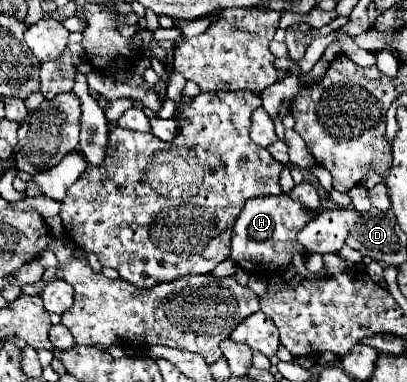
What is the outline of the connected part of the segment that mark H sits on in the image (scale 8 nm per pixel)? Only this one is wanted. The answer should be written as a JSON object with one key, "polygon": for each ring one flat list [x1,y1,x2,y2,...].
{"polygon":[[287,193,277,197,253,197,241,209,231,237,231,259,253,277,269,279,291,265,293,255,307,255,307,249,297,241,297,233,315,219,317,213,307,211,299,201,293,201]]}

